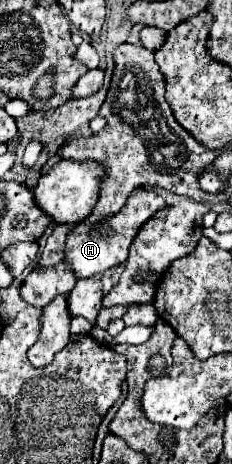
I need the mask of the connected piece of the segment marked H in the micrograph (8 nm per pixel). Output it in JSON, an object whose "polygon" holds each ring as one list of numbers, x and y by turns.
{"polygon":[[134,188,124,204,124,208,118,214,114,214,112,218,108,216,96,224,72,226,72,230,66,238,66,260,72,264,76,276,90,278,90,276,100,274,116,264,124,264,128,258,128,248,138,234,138,228,150,218,152,212,166,210,166,208,170,208,170,206,166,204,166,200,160,194,146,190,146,188]]}

